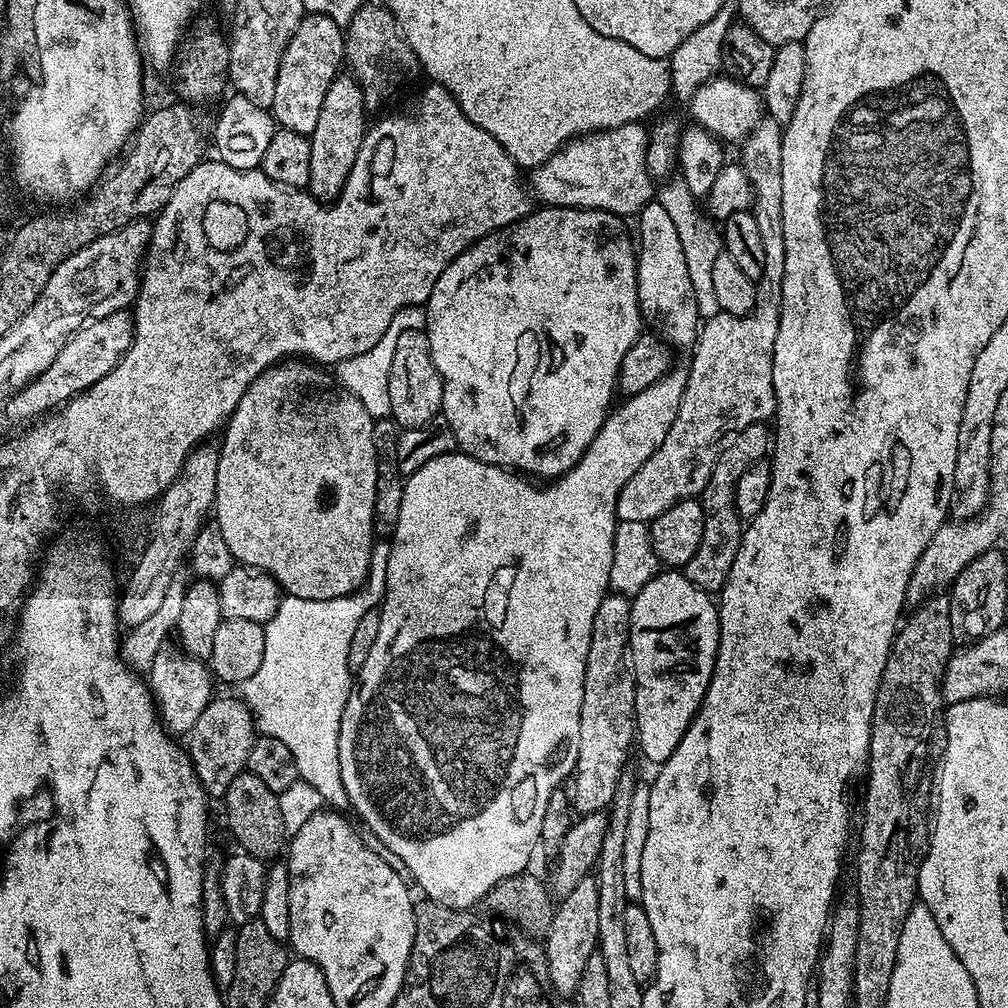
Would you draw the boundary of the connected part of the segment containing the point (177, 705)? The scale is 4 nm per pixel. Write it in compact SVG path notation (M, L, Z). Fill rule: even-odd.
M163 646L148 671L148 685L157 703L158 714L165 729L173 735L185 735L214 698L211 669L203 662L181 653L179 649Z

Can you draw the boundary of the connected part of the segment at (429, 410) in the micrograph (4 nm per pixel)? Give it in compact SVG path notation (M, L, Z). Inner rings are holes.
M405 330L399 335L390 365L389 392L390 416L401 429L422 426L422 422L430 422L430 418L441 415L442 378L434 366L434 358L430 358L427 331Z

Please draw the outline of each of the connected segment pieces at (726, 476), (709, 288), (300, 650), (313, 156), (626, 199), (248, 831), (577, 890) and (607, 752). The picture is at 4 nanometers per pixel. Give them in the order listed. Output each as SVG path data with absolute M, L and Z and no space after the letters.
M763 423L751 424L742 430L732 433L720 449L714 470L706 482L702 493L704 506L704 525L702 526L702 542L698 542L698 550L690 562L682 569L684 577L694 586L709 594L719 593L724 583L730 578L730 570L734 566L734 558L738 558L740 543L744 537L745 525L736 509L736 487L738 478L742 478L742 470L748 464L765 459L770 452L770 432Z
M674 178L674 180L672 181L671 180L672 179L669 179L667 182L664 182L664 183L669 182L669 184L664 184L661 186L661 188L659 185L658 202L660 203L660 205L663 206L663 208L666 209L666 214L670 214L671 220L674 221L674 226L678 226L678 238L682 238L682 254L686 254L686 270L688 271L687 276L690 278L690 286L694 290L694 298L696 299L696 302L698 304L698 310L700 311L701 317L707 318L709 316L716 316L718 315L718 313L720 313L721 310L720 310L720 307L718 306L718 294L716 293L716 274L715 274L714 269L715 269L717 260L721 259L721 256L722 256L722 232L721 232L721 229L717 227L717 225L713 223L713 221L709 219L707 215L704 215L702 212L700 214L697 208L697 206L699 206L697 199L695 199L692 196L689 187L686 186L686 182L681 180L681 178Z
M373 543L368 576L364 583L349 596L315 600L285 595L281 599L274 618L270 618L264 625L266 650L262 650L262 666L258 666L258 674L254 674L254 678L250 678L242 686L242 692L244 692L242 699L252 711L252 718L256 721L257 729L265 736L278 738L278 742L283 742L289 748L290 754L294 754L300 779L320 791L324 798L330 797L332 784L334 788L340 778L338 730L342 710L348 701L348 693L354 687L354 676L348 667L350 638L354 638L354 630L358 627L362 614L366 614L366 610L377 607L384 598L386 562L390 558L391 549L391 543Z
M338 74L334 82L330 82L330 90L326 90L326 98L322 102L322 111L318 114L318 123L314 126L310 137L310 182L307 191L321 202L331 202L339 196L346 186L346 178L350 170L354 170L354 158L358 158L358 150L364 141L366 123L364 124L364 91L360 83L351 74Z
M640 122L622 124L569 140L554 155L531 169L530 188L535 199L553 208L586 208L612 212L621 218L635 217L654 196L654 177L648 171L650 132L644 126Z
M245 770L236 775L222 798L222 804L228 828L243 851L265 862L275 861L279 857L276 855L285 851L286 831L279 809L278 793L270 790L270 786L263 784L260 779L254 778L252 772Z
M589 874L570 890L570 894L559 897L558 907L553 914L549 930L542 937L548 980L559 995L568 998L575 993L578 978L582 978L582 969L586 966L590 954L598 951L598 886L595 875Z
M609 594L602 598L598 614L594 614L594 626L590 634L590 650L586 658L584 697L578 730L578 762L574 773L576 789L571 789L570 799L577 813L604 812L614 798L618 778L626 771L628 751L633 751L636 739L636 686L626 663L628 652L628 623L632 605L625 596Z

